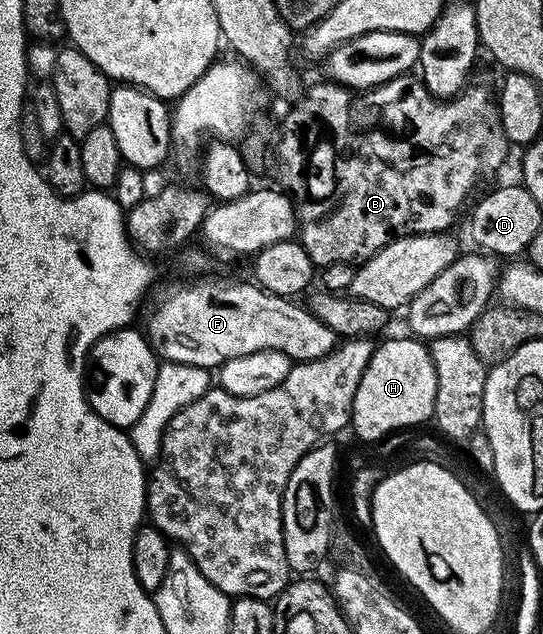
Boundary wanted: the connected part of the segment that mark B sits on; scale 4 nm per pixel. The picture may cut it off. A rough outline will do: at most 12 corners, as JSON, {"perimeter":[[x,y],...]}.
{"perimeter":[[314,85],[276,148],[317,266],[448,232],[493,93]]}

